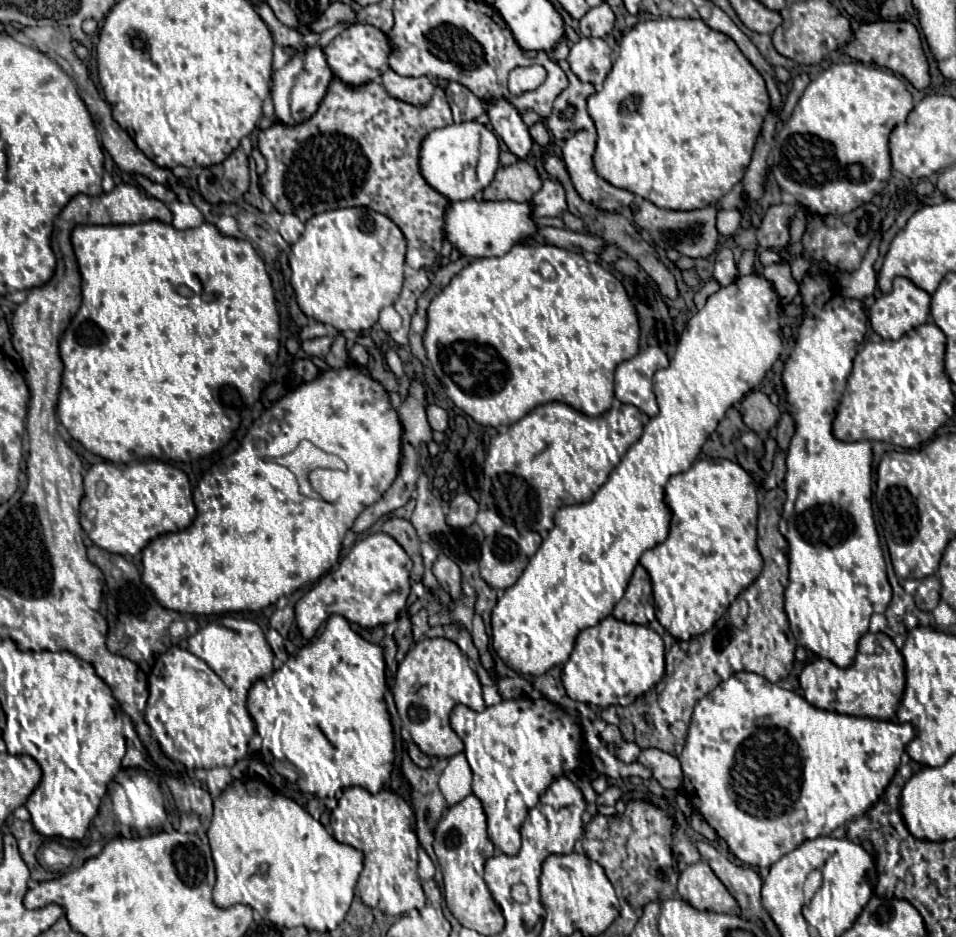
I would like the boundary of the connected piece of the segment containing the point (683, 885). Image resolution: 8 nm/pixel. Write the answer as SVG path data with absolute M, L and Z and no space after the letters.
M706 862L690 864L678 878L678 896L696 910L712 910L740 916L738 902L718 880Z

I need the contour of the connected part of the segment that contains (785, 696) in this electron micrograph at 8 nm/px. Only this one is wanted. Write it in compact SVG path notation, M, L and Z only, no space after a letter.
M736 672L732 674L726 682L720 682L710 694L706 694L694 708L694 716L688 728L686 744L683 745L682 753L678 758L682 762L682 772L684 772L684 788L690 804L702 814L702 804L704 804L704 820L722 836L730 850L746 864L752 868L770 868L774 862L778 862L784 854L796 850L802 842L818 838L818 836L828 836L832 830L838 826L848 824L850 820L862 816L876 800L882 796L886 786L890 784L898 764L900 756L904 754L908 742L916 736L916 728L912 724L898 724L898 722L884 722L884 720L874 720L874 718L858 718L858 716L846 716L838 712L826 712L820 708L814 708L808 704L800 694L792 690L784 690L772 682L768 682L764 676L752 674L752 672Z

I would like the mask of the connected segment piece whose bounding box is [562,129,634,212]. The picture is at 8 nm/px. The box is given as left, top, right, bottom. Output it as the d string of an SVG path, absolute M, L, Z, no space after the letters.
M580 130L576 132L572 138L568 138L564 142L564 148L562 148L562 160L566 164L566 170L572 178L572 184L576 188L576 192L586 200L586 202L592 202L592 206L600 208L600 210L608 210L608 212L618 212L622 208L634 208L634 202L632 202L632 194L628 190L622 190L622 188L616 188L612 184L608 184L606 180L602 180L596 170L594 170L594 164L592 164L592 156L594 156L594 148L596 148L597 132L593 130Z

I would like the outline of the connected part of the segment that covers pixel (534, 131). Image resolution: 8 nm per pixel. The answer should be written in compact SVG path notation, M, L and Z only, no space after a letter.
M542 122L534 124L534 126L530 128L530 134L532 134L532 138L534 138L534 142L536 142L538 146L542 146L542 148L548 146L548 142L550 142L550 134L548 134L548 130L546 130L546 126L544 126Z

